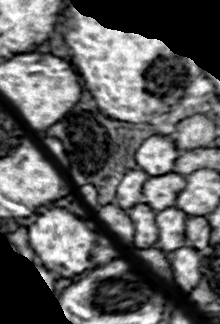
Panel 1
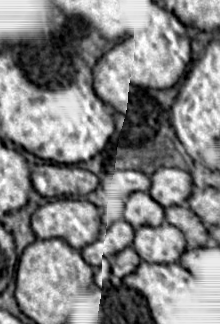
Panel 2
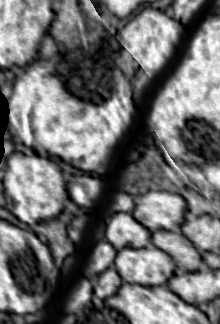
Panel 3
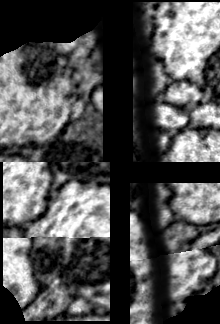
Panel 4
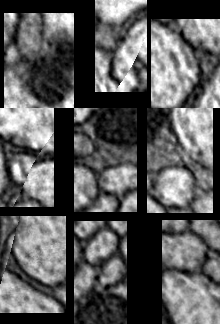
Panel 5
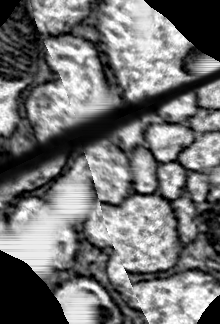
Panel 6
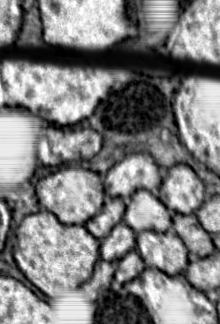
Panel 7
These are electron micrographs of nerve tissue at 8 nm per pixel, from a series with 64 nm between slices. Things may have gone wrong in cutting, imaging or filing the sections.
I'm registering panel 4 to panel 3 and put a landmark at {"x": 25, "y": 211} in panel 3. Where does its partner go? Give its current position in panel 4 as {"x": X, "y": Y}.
{"x": 205, "y": 268}

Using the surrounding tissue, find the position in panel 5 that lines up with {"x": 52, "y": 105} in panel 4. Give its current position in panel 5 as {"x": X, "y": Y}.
{"x": 199, "y": 136}

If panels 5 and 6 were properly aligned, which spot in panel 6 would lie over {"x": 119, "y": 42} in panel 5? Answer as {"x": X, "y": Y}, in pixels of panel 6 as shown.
{"x": 33, "y": 136}

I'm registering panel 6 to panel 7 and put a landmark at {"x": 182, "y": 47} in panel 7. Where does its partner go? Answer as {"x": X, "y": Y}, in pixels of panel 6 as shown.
{"x": 53, "y": 20}

